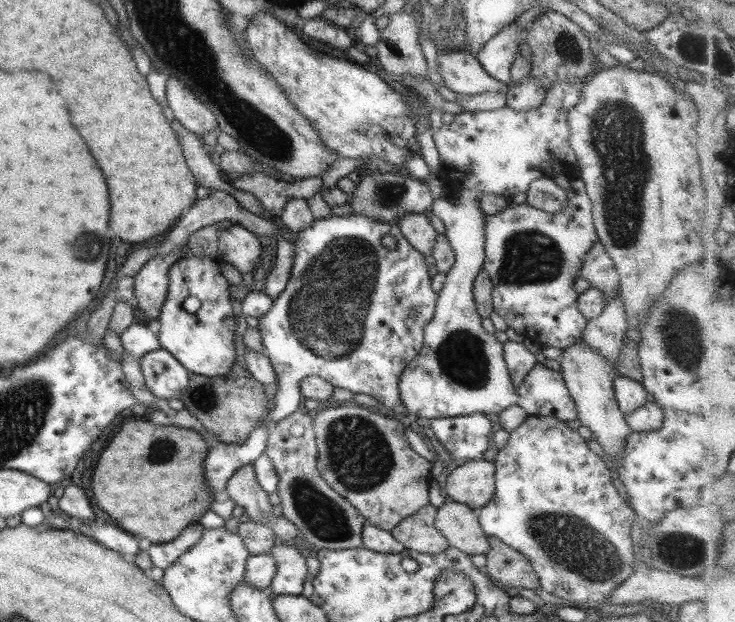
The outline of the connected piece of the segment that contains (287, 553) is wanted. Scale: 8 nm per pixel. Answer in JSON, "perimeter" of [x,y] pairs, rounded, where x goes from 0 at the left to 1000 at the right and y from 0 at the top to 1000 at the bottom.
{"perimeter":[[[377,873],[367,891],[376,899],[377,913],[369,937],[370,952],[405,958],[418,932],[416,897],[399,876]]]}

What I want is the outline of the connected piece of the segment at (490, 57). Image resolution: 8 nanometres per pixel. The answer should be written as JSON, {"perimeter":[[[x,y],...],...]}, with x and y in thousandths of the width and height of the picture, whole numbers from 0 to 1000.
{"perimeter":[[[697,39],[661,68],[659,77],[646,87],[656,109],[669,125],[695,135],[695,106],[706,85],[706,74],[716,68],[716,51],[717,45],[707,51],[705,42]]]}

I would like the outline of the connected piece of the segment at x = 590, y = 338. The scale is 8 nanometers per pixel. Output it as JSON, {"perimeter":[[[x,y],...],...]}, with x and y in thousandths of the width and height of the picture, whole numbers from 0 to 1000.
{"perimeter":[[[841,463],[822,498],[811,511],[799,516],[789,548],[800,551],[807,563],[824,574],[837,592],[854,524],[848,476]]]}

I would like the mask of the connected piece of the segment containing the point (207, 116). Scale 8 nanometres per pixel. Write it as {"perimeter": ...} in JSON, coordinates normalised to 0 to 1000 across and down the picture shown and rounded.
{"perimeter":[[[230,122],[226,151],[229,170],[250,206],[271,219],[291,206],[297,209],[294,188],[244,129]]]}

